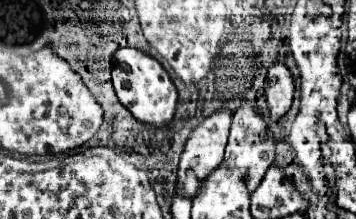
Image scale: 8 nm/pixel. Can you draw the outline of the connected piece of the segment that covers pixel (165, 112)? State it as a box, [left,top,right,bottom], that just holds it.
[112,47,176,127]

